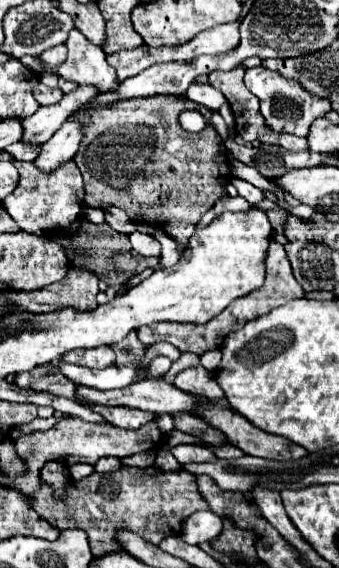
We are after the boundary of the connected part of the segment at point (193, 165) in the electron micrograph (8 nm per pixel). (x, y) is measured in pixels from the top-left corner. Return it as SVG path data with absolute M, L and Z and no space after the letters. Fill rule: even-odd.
M169 94L121 100L89 110L83 118L85 138L73 158L85 180L85 204L91 208L107 208L117 204L127 210L135 224L157 226L177 242L187 244L193 234L191 226L199 222L197 218L211 210L217 200L227 196L225 188L231 178L229 154L213 126L201 134L181 130L177 118L187 108L199 110L207 120L213 112L187 96ZM171 176L181 180L179 194L171 194Z

